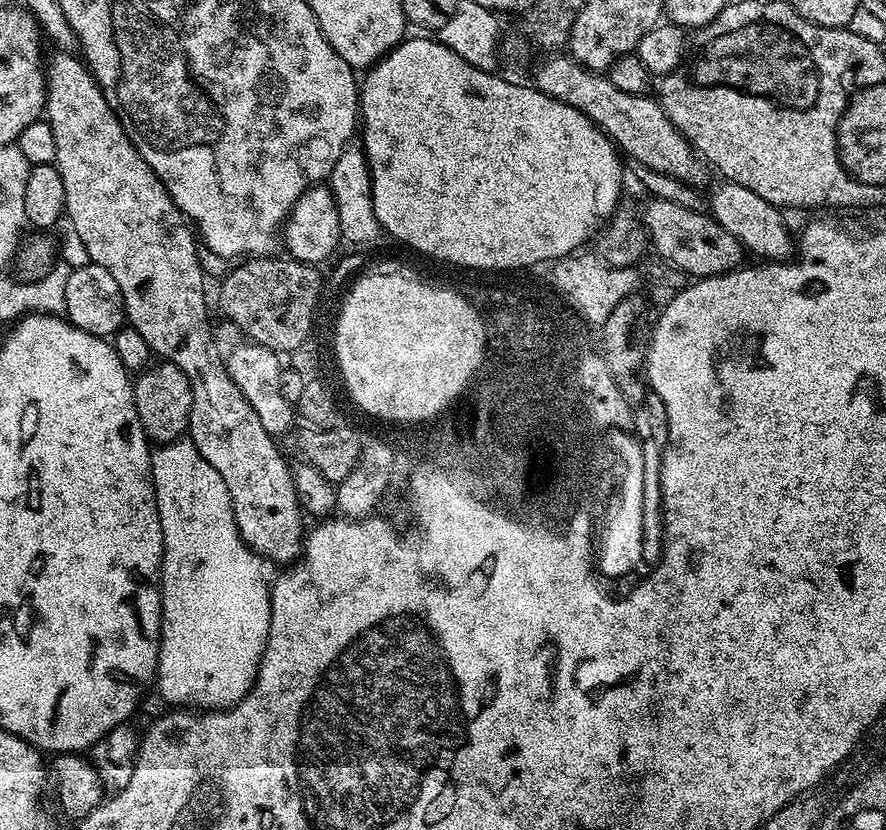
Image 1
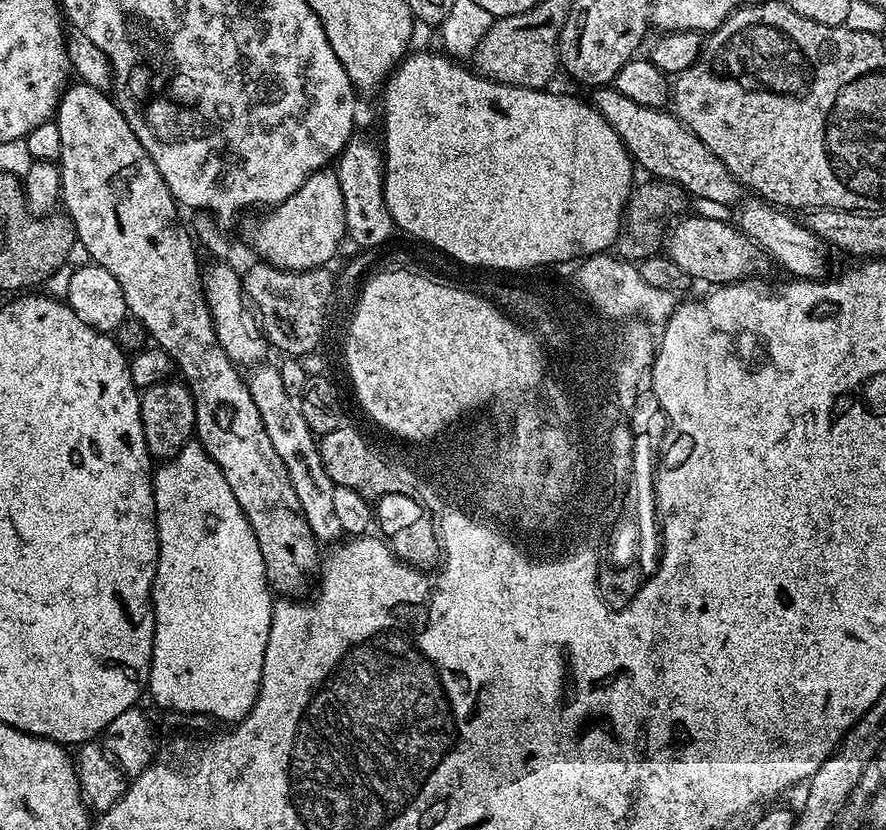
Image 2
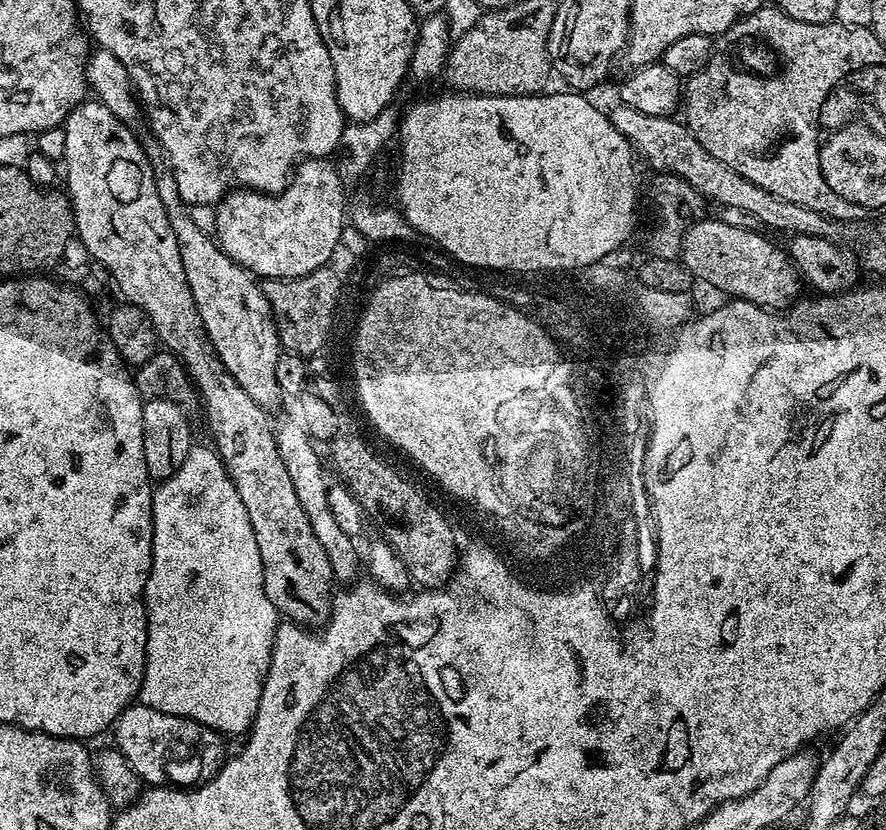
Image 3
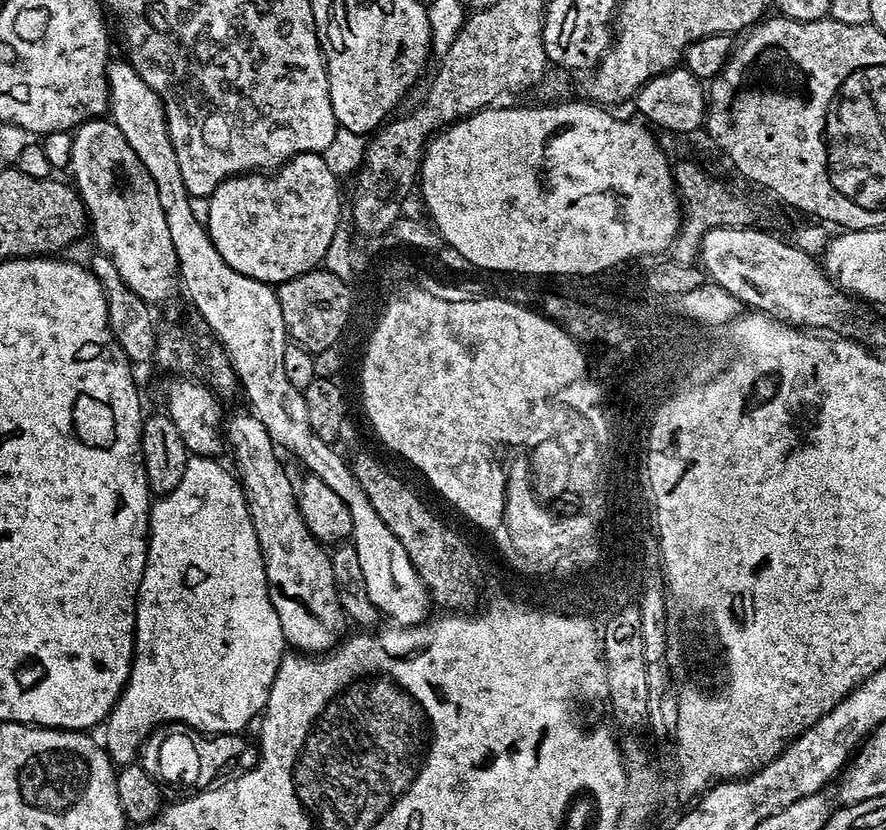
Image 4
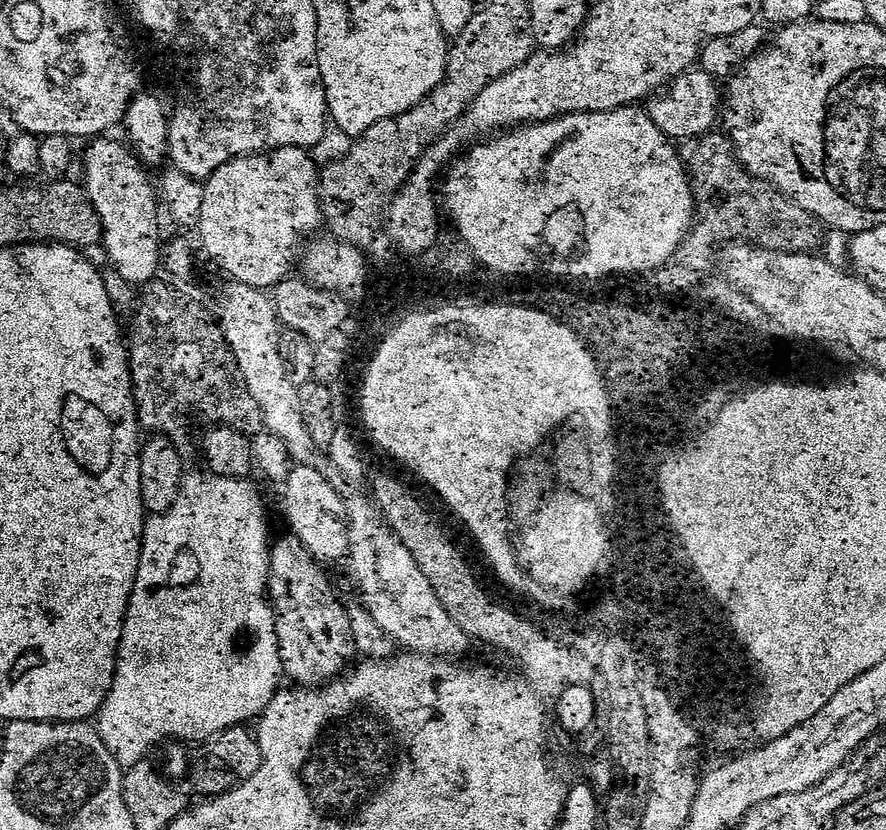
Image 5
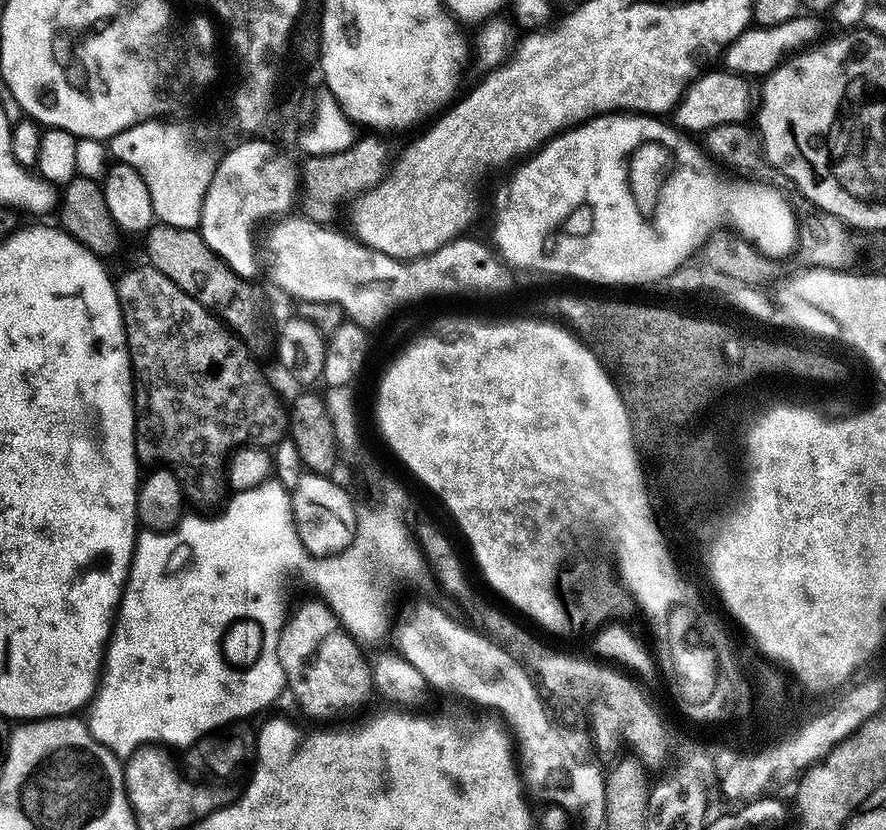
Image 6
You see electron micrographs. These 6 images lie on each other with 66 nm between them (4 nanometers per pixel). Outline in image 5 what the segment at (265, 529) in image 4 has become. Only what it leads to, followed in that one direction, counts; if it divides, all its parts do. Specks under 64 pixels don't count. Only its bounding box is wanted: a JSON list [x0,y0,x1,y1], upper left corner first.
[266,534,357,686]

